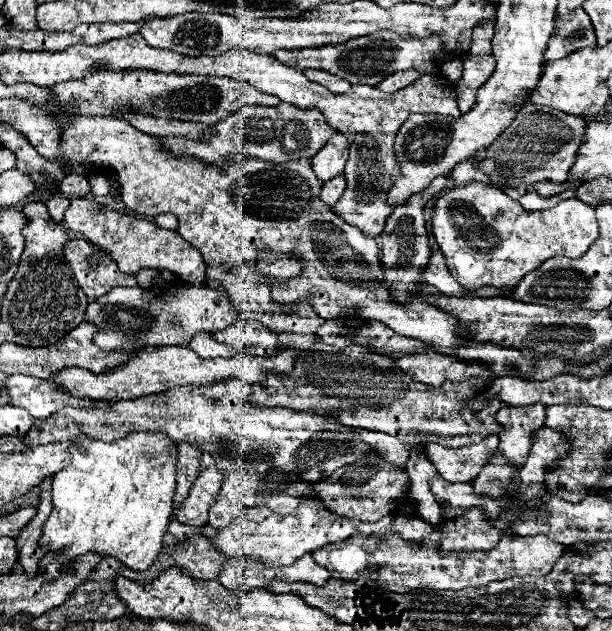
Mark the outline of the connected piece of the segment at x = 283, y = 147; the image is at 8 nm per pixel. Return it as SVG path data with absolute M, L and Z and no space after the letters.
M279 103L277 107L251 105L239 109L225 121L219 121L213 127L209 139L205 141L185 141L185 137L167 137L161 141L173 153L193 155L203 163L221 165L227 157L235 153L247 157L261 157L267 161L295 161L301 157L311 159L333 133L335 129L327 125L325 117L317 109L297 109L289 103Z

